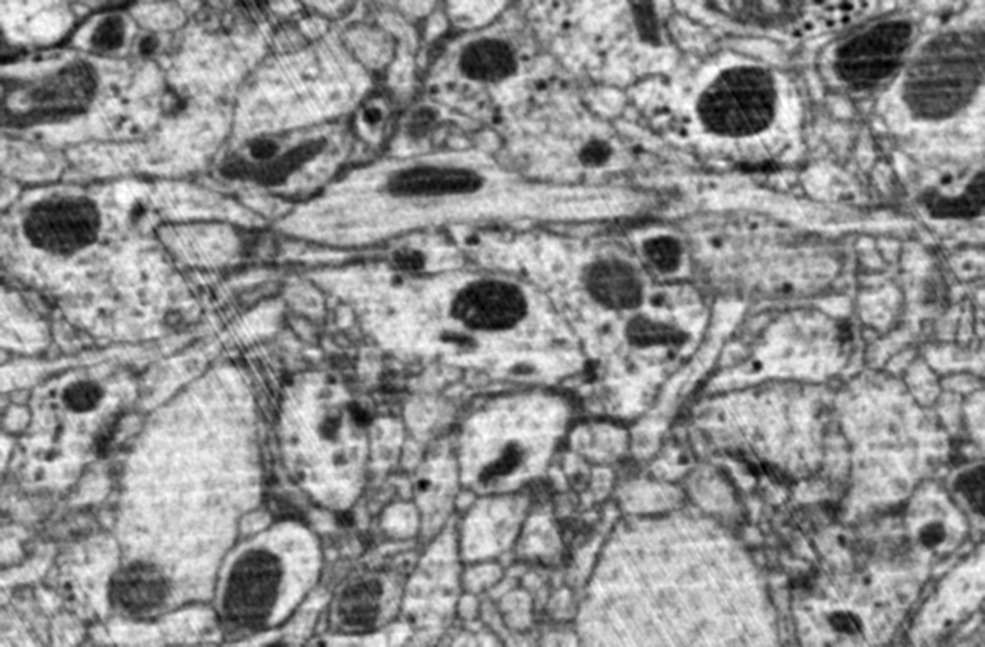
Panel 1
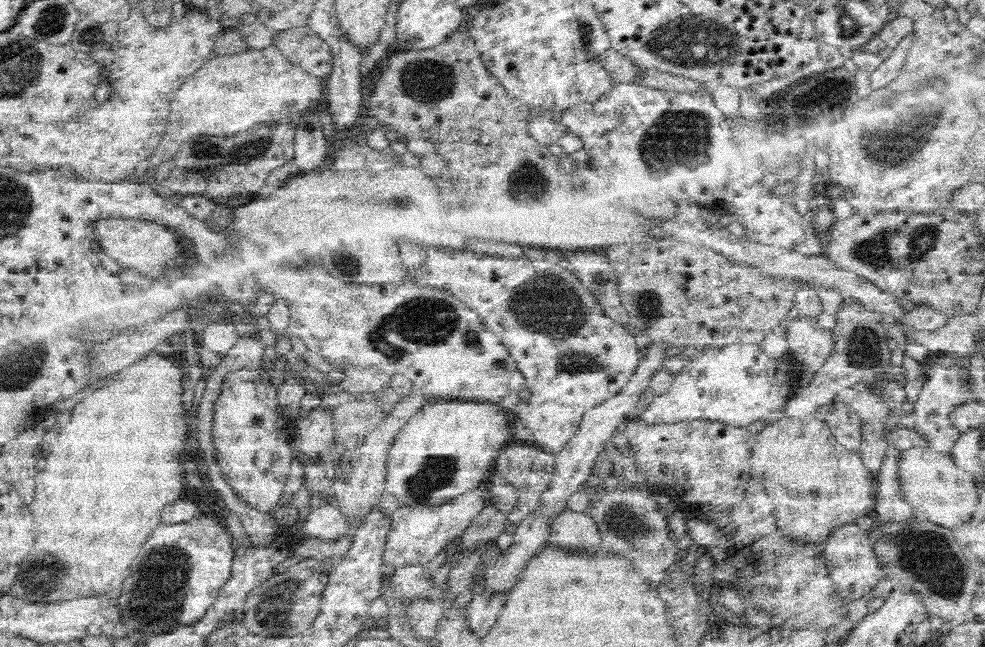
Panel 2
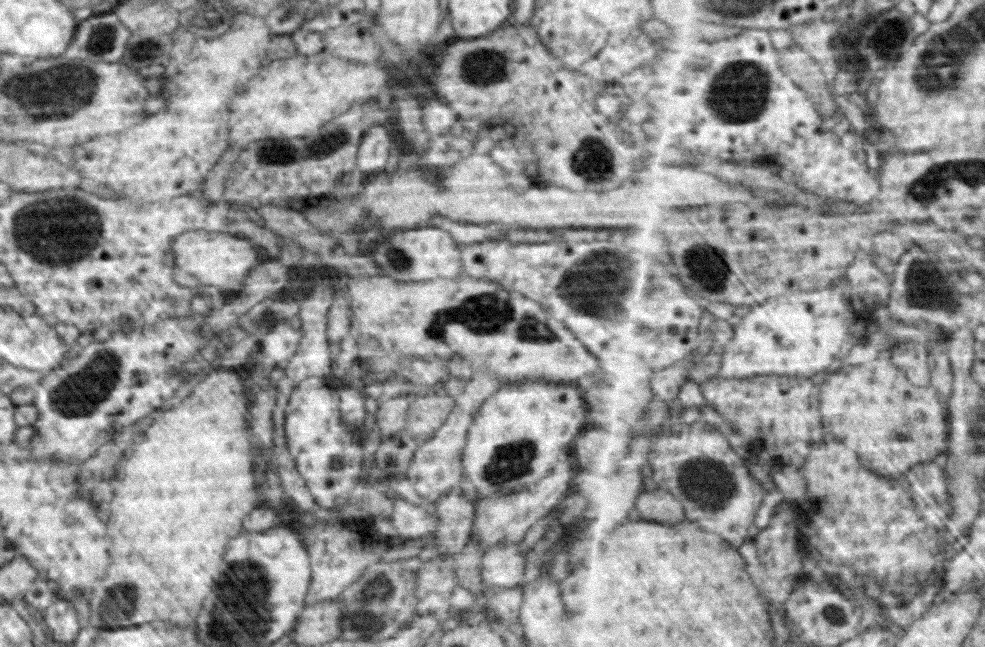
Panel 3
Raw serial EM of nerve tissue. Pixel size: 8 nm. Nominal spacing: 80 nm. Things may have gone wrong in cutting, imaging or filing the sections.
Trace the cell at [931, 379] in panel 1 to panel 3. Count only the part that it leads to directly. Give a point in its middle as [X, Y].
[912, 358]

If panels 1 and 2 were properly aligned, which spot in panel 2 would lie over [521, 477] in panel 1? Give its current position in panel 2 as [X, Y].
[443, 494]

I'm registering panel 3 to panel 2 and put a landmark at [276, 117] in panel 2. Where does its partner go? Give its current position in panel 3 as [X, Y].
[337, 117]

